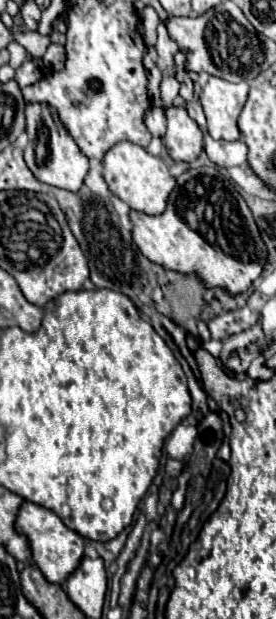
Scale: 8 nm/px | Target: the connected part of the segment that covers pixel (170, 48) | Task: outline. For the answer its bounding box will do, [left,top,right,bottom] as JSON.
[157,22,179,76]

